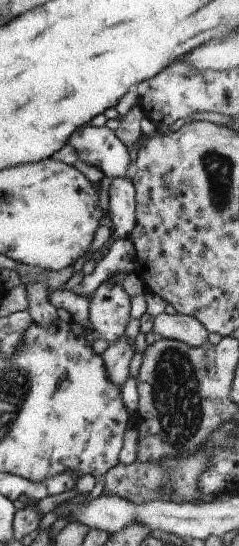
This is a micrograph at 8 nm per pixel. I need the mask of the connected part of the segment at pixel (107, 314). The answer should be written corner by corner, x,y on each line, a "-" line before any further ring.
105,281
91,297
93,329
111,345
117,343
119,339
123,339
125,325
131,319
131,295
121,283

